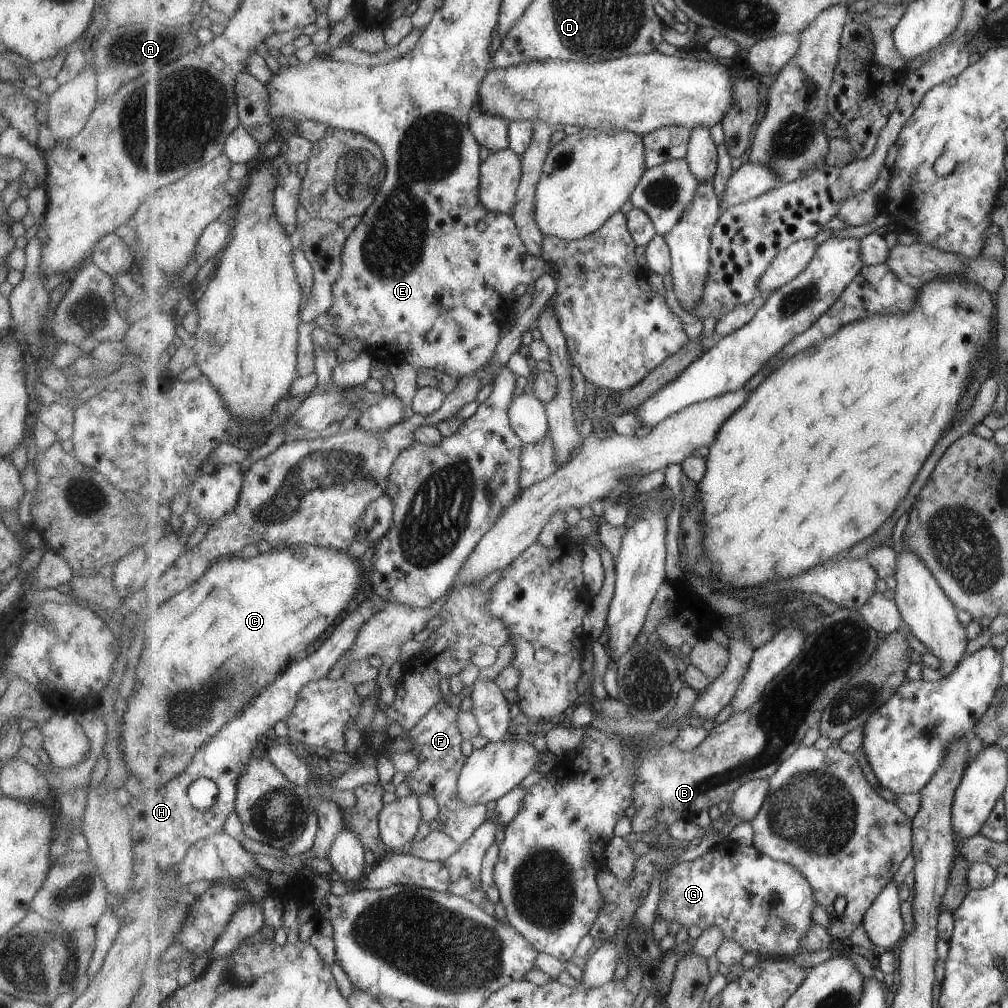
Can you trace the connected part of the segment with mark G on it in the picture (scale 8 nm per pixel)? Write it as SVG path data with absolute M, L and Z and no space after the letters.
M722 842L713 845L706 853L693 859L692 861L677 862L668 868L669 875L667 877L667 892L661 896L658 902L658 908L656 911L657 917L666 918L669 922L674 920L682 926L682 935L686 928L693 926L693 924L699 926L705 930L709 927L718 926L723 929L724 935L727 939L733 939L739 941L749 952L758 952L760 960L769 957L787 957L791 958L794 954L801 951L802 938L809 932L810 928L813 927L813 920L811 914L813 914L813 908L815 904L819 903L817 897L814 895L814 887L811 886L810 880L792 864L775 860L771 856L762 853L757 850L756 846L753 845L740 845L737 843Z

